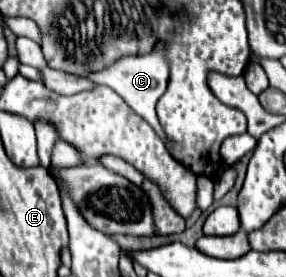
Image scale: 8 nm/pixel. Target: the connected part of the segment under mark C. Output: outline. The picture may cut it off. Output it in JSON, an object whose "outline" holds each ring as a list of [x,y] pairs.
{"outline":[[[159,42],[153,48],[151,54],[121,58],[113,66],[109,66],[109,68],[105,68],[101,72],[93,72],[89,76],[95,84],[105,84],[105,86],[113,88],[117,94],[121,94],[123,100],[159,132],[163,142],[167,142],[167,138],[165,138],[165,134],[163,134],[163,130],[159,126],[159,120],[157,120],[157,114],[155,114],[155,104],[163,96],[163,92],[167,88],[167,78],[169,78],[169,66],[167,66],[167,60],[165,60],[165,48],[167,48],[167,44]]]}

